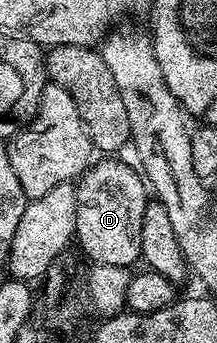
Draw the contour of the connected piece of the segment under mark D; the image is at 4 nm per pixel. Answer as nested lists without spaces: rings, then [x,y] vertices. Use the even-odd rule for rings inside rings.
[[[121,158],[98,159],[76,181],[75,244],[90,256],[93,264],[133,266],[141,260],[143,210],[147,210],[151,196],[144,175],[134,165],[133,169],[117,159]]]

